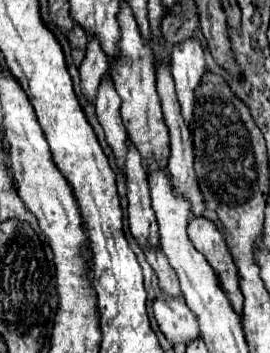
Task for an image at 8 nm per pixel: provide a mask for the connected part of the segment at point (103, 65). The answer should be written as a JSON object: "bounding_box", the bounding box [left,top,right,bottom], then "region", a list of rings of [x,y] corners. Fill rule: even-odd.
{"bounding_box":[80,36,108,102],"region":[[[92,36],[88,42],[88,48],[86,48],[86,58],[80,66],[82,92],[86,94],[88,100],[94,102],[96,88],[98,88],[98,84],[106,72],[108,72],[108,56],[104,54],[100,40],[96,40],[96,36]]]}

